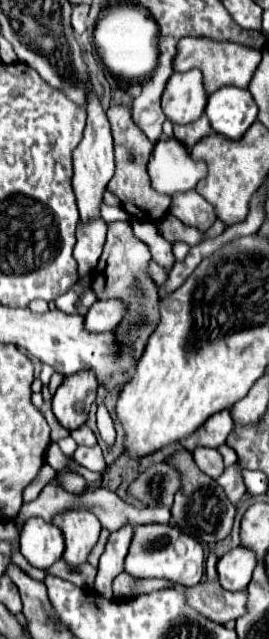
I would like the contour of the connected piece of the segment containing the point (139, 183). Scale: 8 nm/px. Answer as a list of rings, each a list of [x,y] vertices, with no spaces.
[[[112,105],[108,109],[108,121],[112,127],[112,137],[114,137],[114,153],[116,153],[116,173],[112,177],[112,181],[108,183],[108,191],[112,191],[120,201],[122,201],[122,209],[138,221],[152,221],[158,223],[160,219],[164,219],[164,215],[168,213],[170,207],[170,197],[168,195],[160,195],[150,187],[150,177],[146,173],[146,165],[150,159],[150,153],[154,149],[154,145],[146,139],[146,135],[142,135],[142,131],[134,125],[130,111],[122,105]]]

